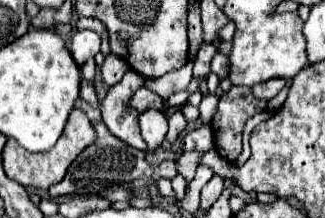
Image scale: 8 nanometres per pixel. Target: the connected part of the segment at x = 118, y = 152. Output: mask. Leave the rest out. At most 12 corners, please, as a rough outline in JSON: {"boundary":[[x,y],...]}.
{"boundary":[[105,123],[47,189],[51,199],[99,195],[145,177],[145,153]]}

